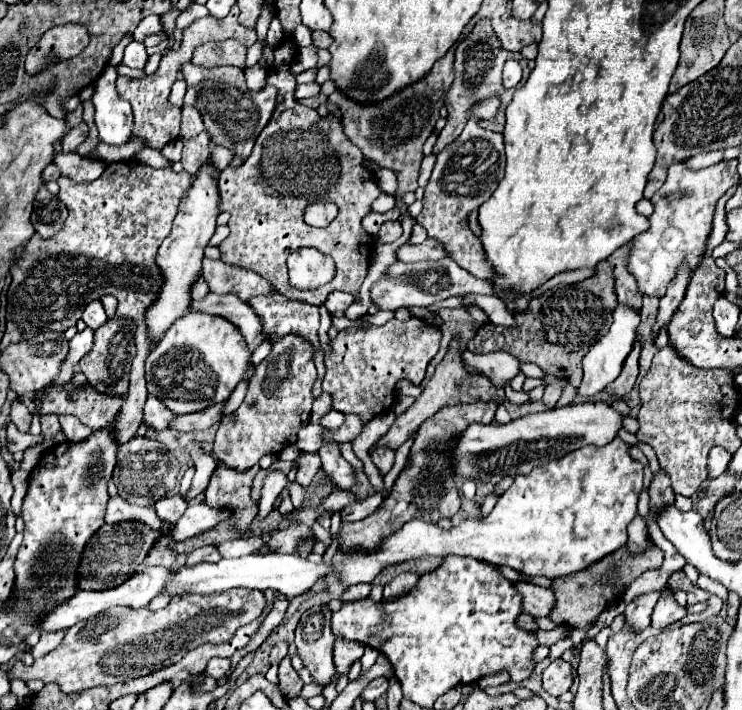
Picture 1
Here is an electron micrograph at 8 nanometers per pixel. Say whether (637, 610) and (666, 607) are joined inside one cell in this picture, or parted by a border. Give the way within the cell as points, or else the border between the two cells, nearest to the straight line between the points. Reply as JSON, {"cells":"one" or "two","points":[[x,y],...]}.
{"cells":"two","points":[[651,625],[651,616],[654,607],[656,606],[656,603],[661,599],[661,597]]}

